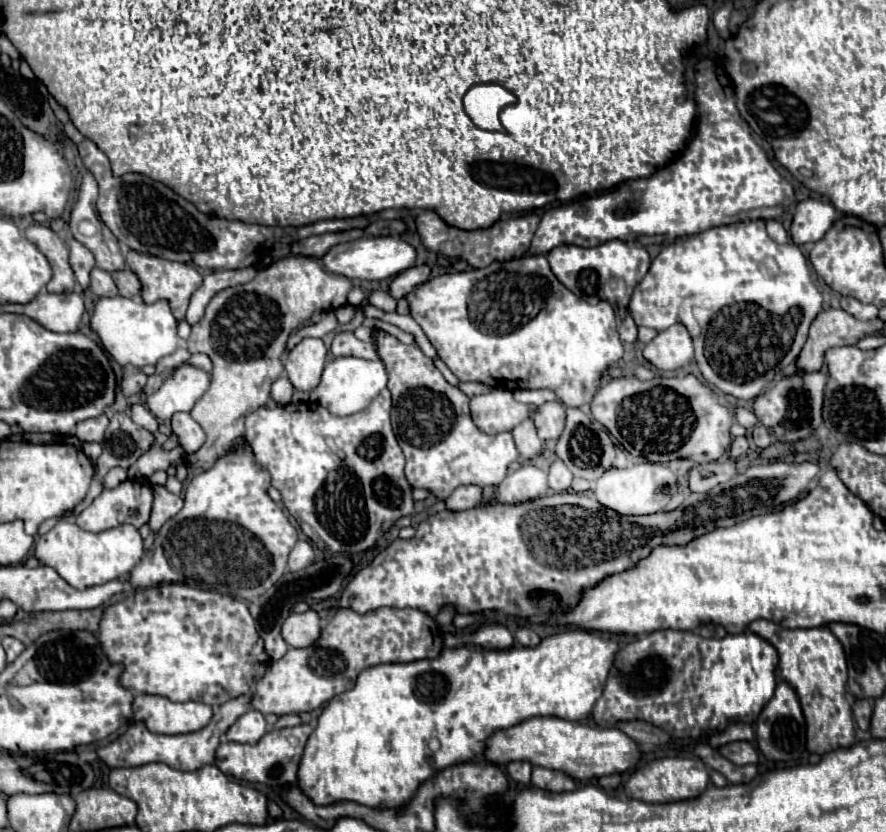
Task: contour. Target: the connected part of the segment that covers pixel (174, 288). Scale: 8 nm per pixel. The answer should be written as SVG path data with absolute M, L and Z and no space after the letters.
M128 251L126 265L138 275L138 279L142 283L140 295L142 295L144 303L156 303L160 299L166 299L170 303L170 309L174 311L174 317L178 321L184 319L190 295L202 285L202 275L200 275L193 265L166 261L166 259L158 259L158 257L152 257L152 255L142 255L138 251Z

